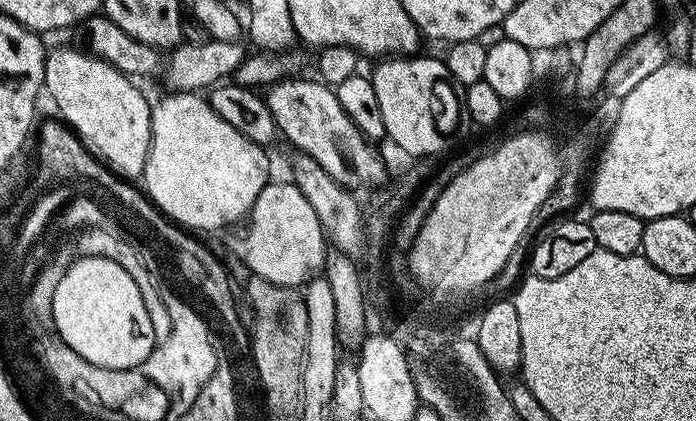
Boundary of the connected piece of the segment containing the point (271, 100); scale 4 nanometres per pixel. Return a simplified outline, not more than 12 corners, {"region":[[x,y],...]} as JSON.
{"region":[[319,79],[267,89],[281,137],[337,183],[385,179],[375,143]]}

